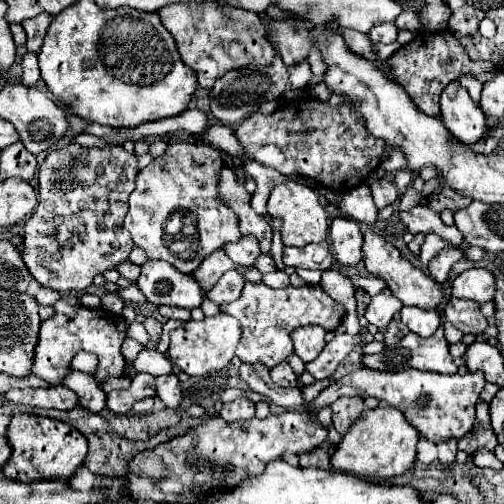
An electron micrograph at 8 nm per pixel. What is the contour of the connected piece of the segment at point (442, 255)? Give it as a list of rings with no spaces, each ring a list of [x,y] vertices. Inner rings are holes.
[[[444,248],[438,252],[438,256],[434,256],[428,264],[428,272],[430,272],[430,278],[438,284],[444,284],[450,276],[450,270],[452,266],[464,256],[464,252],[460,248]]]

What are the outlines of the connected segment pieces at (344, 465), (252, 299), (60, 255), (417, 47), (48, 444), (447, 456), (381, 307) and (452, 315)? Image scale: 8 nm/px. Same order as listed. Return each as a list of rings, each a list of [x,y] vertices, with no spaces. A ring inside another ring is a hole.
[[[378,406],[374,410],[364,410],[362,416],[350,426],[348,434],[340,440],[336,446],[336,452],[330,456],[330,464],[334,470],[342,470],[348,474],[356,474],[362,478],[392,478],[392,476],[402,476],[406,470],[410,470],[416,462],[416,444],[420,440],[418,430],[414,430],[408,420],[398,412],[398,408],[390,406]]]
[[[264,282],[260,284],[244,284],[242,296],[230,304],[222,304],[220,306],[222,312],[234,316],[240,320],[242,324],[242,338],[238,342],[236,348],[236,356],[242,362],[262,362],[268,368],[274,368],[274,364],[280,364],[286,360],[288,354],[292,354],[292,338],[290,332],[298,326],[306,326],[306,324],[318,324],[324,326],[324,330],[332,332],[342,324],[342,318],[346,314],[344,306],[338,304],[336,300],[332,300],[328,294],[324,294],[324,290],[316,284],[316,286],[304,286],[304,288],[282,288],[282,290],[274,290],[270,286],[266,286]]]
[[[68,144],[64,148],[52,150],[44,158],[38,170],[38,206],[24,226],[22,252],[30,274],[42,286],[56,292],[82,292],[92,284],[96,274],[112,270],[120,262],[128,260],[134,242],[130,238],[130,232],[122,228],[122,222],[128,212],[128,196],[134,190],[138,172],[138,158],[118,144],[106,144],[104,148]]]
[[[448,30],[434,32],[434,34],[428,34],[428,32],[418,34],[416,40],[402,46],[388,60],[388,64],[392,66],[392,76],[398,80],[398,84],[402,84],[402,88],[410,94],[410,98],[414,98],[418,108],[424,114],[430,114],[430,116],[438,116],[438,112],[440,112],[440,92],[452,80],[458,80],[462,74],[472,74],[476,80],[488,82],[496,74],[496,68],[494,68],[492,62],[470,60],[468,54],[464,52],[462,44]]]
[[[14,412],[8,426],[8,442],[12,446],[12,456],[4,464],[2,472],[6,478],[18,482],[34,482],[34,480],[68,480],[74,476],[76,468],[84,462],[88,452],[88,440],[66,422],[34,416],[26,412]]]
[[[446,440],[446,442],[442,442],[442,444],[438,444],[438,452],[440,452],[440,456],[438,456],[438,460],[440,460],[440,464],[442,466],[452,466],[454,464],[454,460],[456,460],[456,440]]]
[[[384,288],[380,294],[372,296],[368,308],[366,308],[366,320],[378,328],[386,328],[390,324],[390,318],[394,318],[396,312],[400,312],[402,302],[388,290]]]
[[[450,298],[444,306],[444,316],[448,318],[448,322],[452,322],[454,328],[458,328],[464,334],[484,334],[484,330],[488,328],[480,306],[470,300]]]

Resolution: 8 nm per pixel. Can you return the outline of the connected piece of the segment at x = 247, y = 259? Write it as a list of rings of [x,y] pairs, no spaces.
[[[242,236],[236,244],[226,244],[224,252],[228,254],[230,260],[242,266],[252,266],[254,260],[260,256],[258,240],[254,236]]]

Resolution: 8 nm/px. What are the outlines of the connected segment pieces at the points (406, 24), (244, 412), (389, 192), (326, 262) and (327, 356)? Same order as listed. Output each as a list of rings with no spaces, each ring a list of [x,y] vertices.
[[[404,10],[398,20],[396,20],[398,28],[406,28],[406,30],[420,30],[422,24],[418,22],[418,14],[414,10]]]
[[[238,398],[234,402],[224,404],[220,416],[226,422],[236,422],[236,420],[248,420],[254,418],[254,404],[248,398]]]
[[[380,178],[380,180],[372,182],[372,184],[370,184],[370,190],[372,190],[374,204],[376,204],[376,208],[378,208],[378,210],[380,210],[380,208],[384,208],[384,206],[394,204],[394,200],[398,198],[398,190],[396,190],[396,186],[394,186],[392,182],[384,180],[384,178]]]
[[[330,242],[320,244],[308,244],[306,248],[284,248],[284,264],[292,268],[308,268],[308,270],[320,270],[326,272],[334,266],[334,254],[330,248]]]
[[[366,332],[366,334],[356,334],[356,336],[350,336],[350,334],[342,334],[342,336],[334,336],[334,340],[330,344],[326,344],[326,348],[320,352],[320,356],[312,362],[306,362],[304,364],[304,370],[310,372],[316,380],[322,380],[322,378],[328,378],[334,374],[334,370],[344,362],[344,358],[354,350],[358,348],[362,342],[372,342],[372,334]]]

